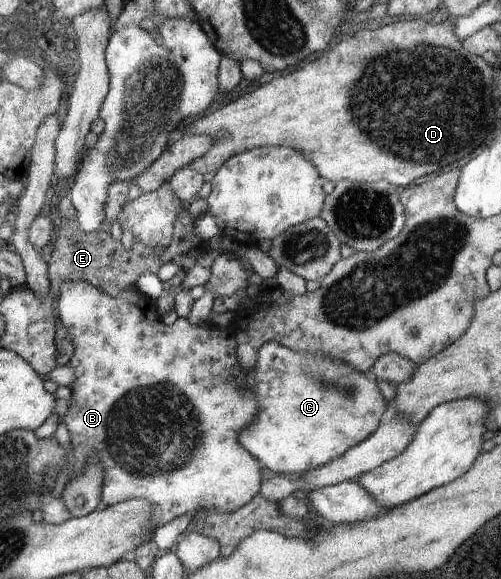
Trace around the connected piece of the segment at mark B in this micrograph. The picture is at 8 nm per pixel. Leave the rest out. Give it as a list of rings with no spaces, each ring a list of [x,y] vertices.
[[[72,280],[70,283],[63,283],[59,287],[55,302],[56,316],[60,317],[60,321],[62,321],[64,327],[67,327],[72,338],[74,355],[68,365],[72,366],[76,374],[76,380],[69,386],[72,391],[71,406],[61,417],[69,431],[71,445],[73,446],[72,453],[75,455],[71,478],[83,468],[86,458],[90,454],[96,454],[104,468],[101,500],[107,506],[113,506],[126,500],[149,499],[153,503],[153,522],[157,527],[163,526],[172,519],[194,516],[202,508],[211,511],[211,513],[214,513],[214,511],[235,512],[260,493],[262,485],[260,468],[263,465],[255,457],[252,457],[250,452],[246,451],[239,442],[239,435],[251,425],[259,413],[259,405],[256,396],[247,386],[243,369],[236,362],[237,345],[232,330],[230,328],[219,328],[210,321],[193,325],[188,318],[178,318],[175,324],[167,326],[162,323],[159,316],[152,313],[150,307],[139,308],[132,303],[130,301],[132,295],[114,298],[106,292],[94,288],[89,283],[84,283],[83,280]]]

